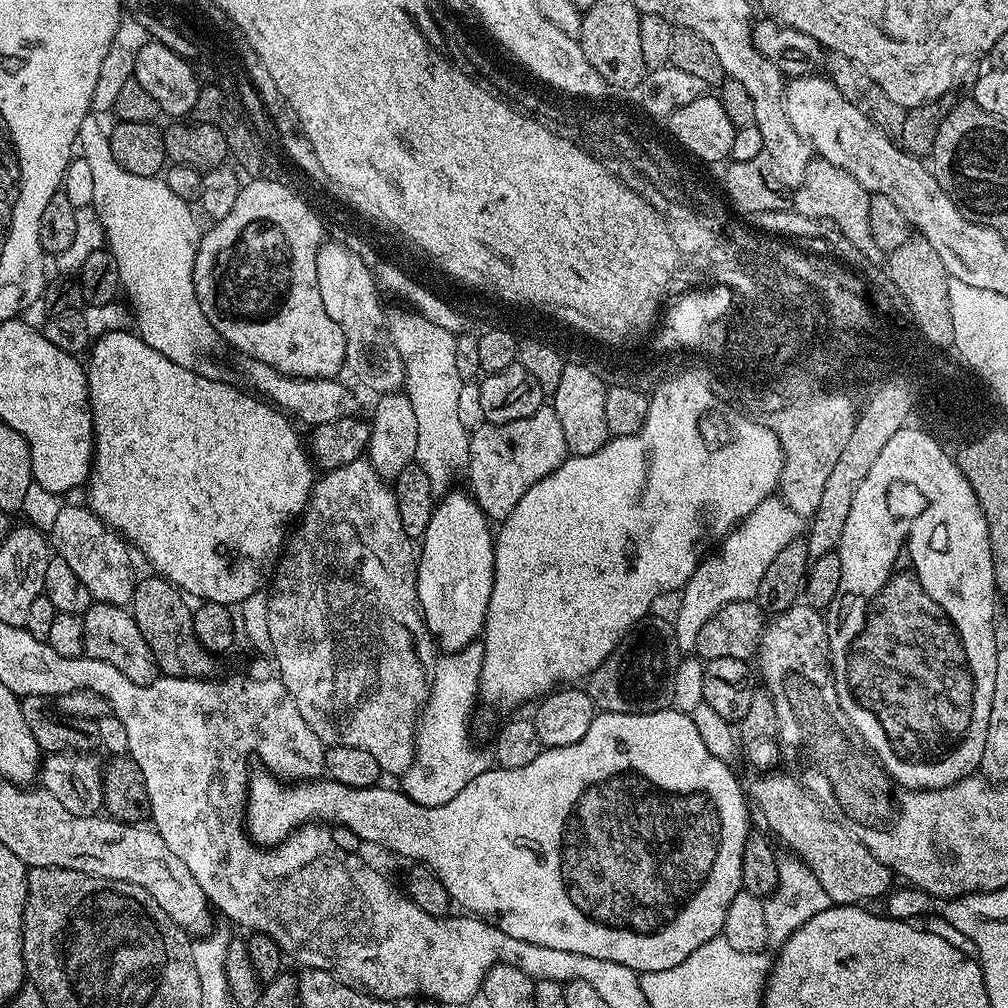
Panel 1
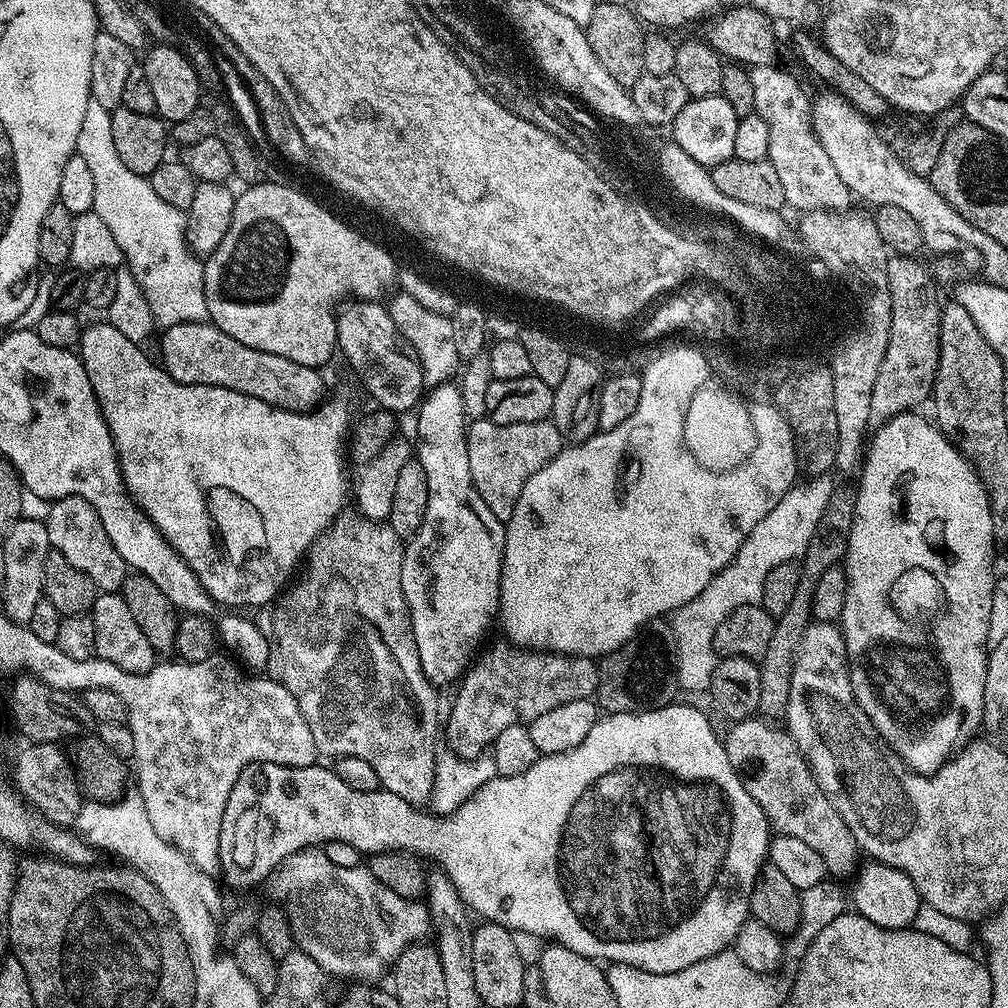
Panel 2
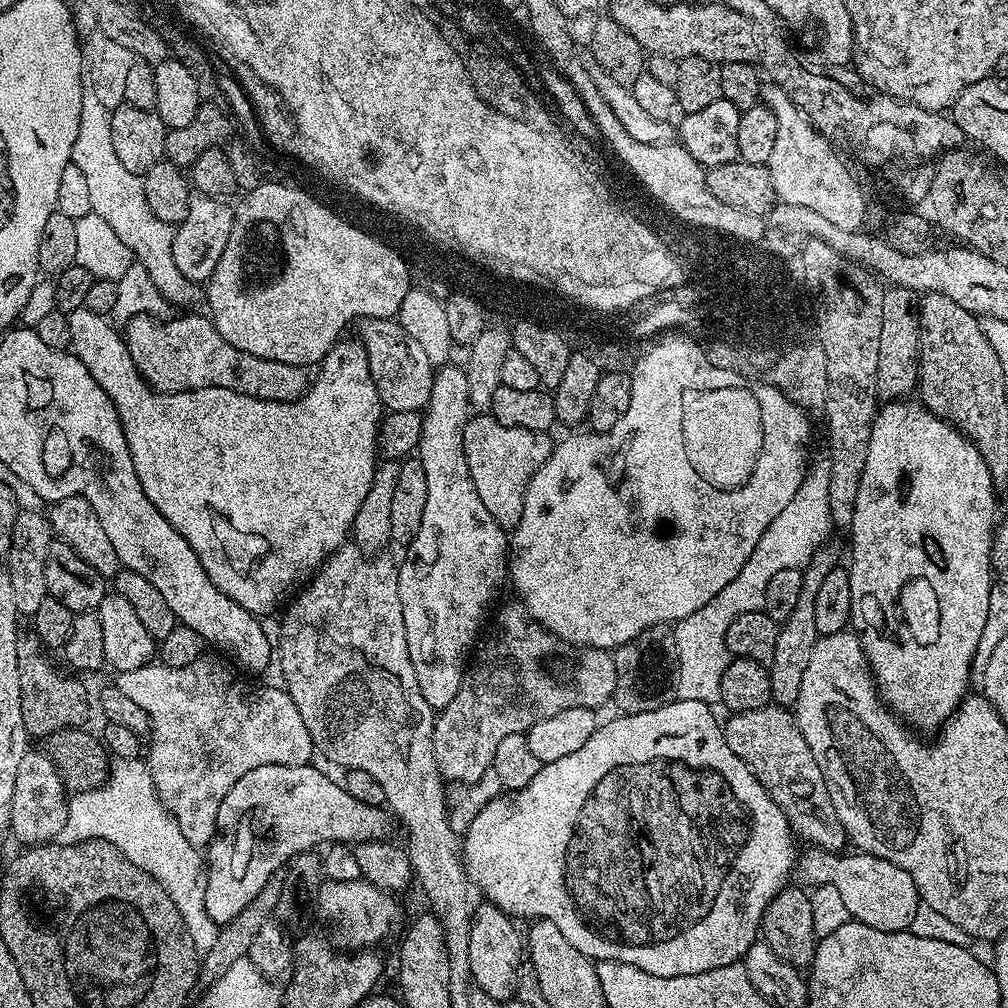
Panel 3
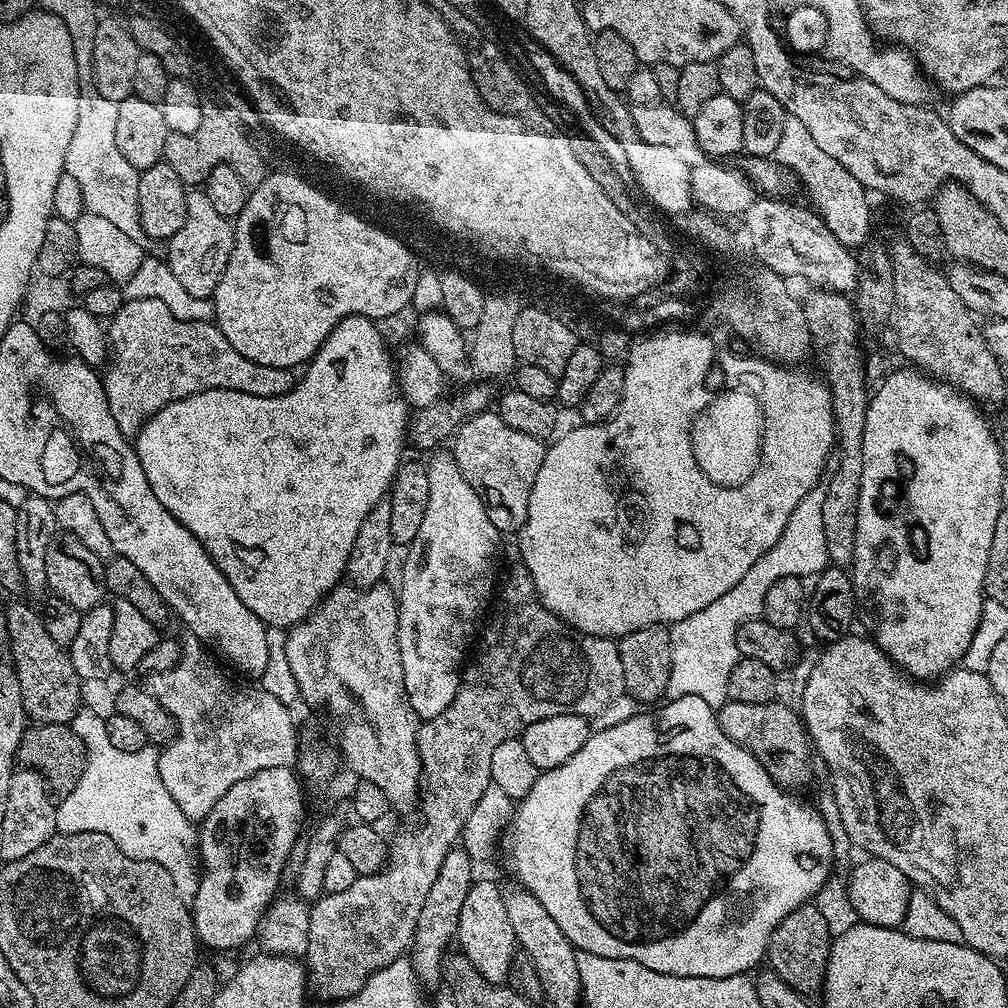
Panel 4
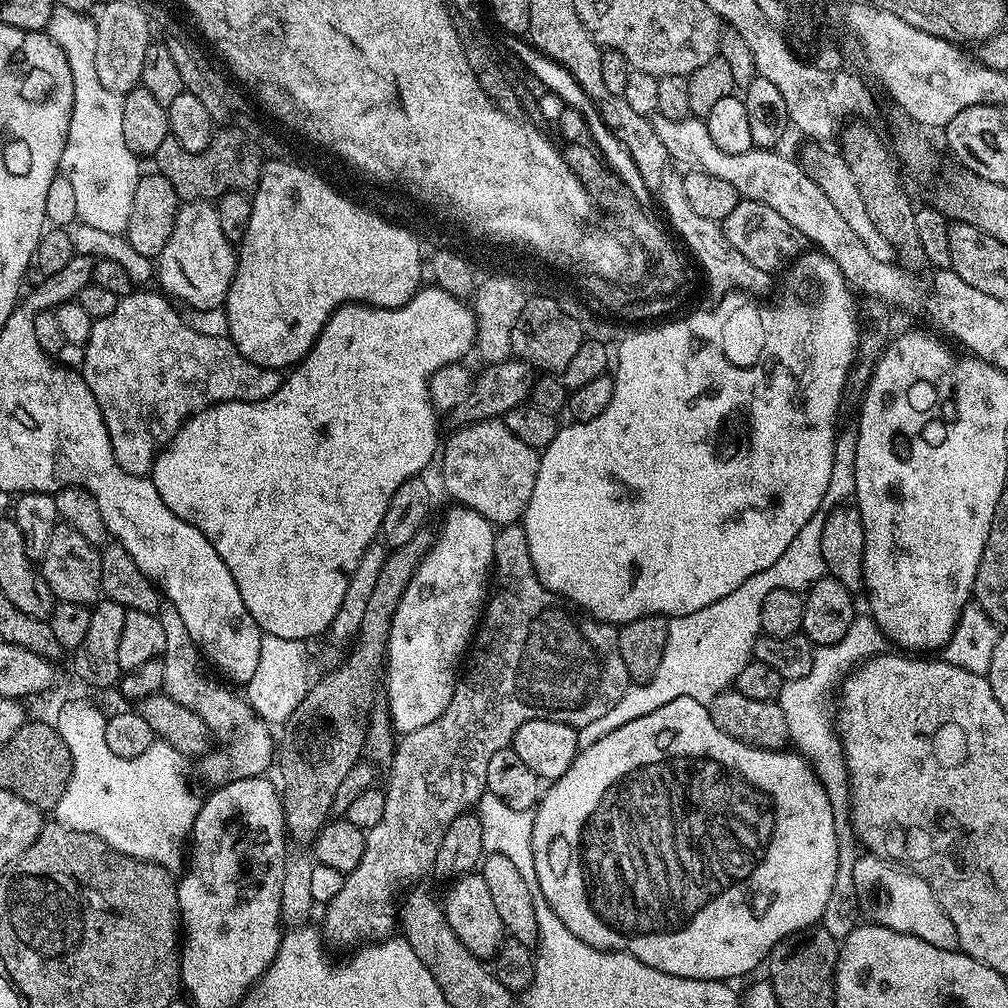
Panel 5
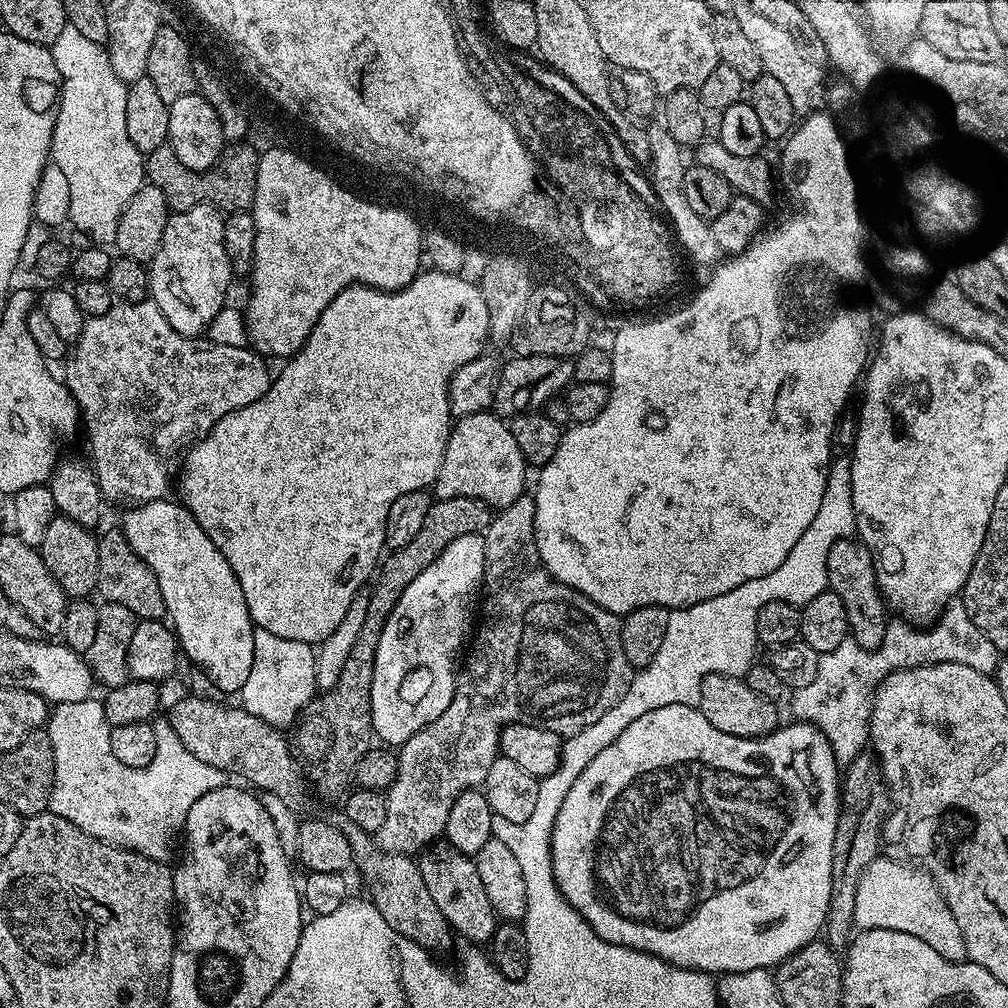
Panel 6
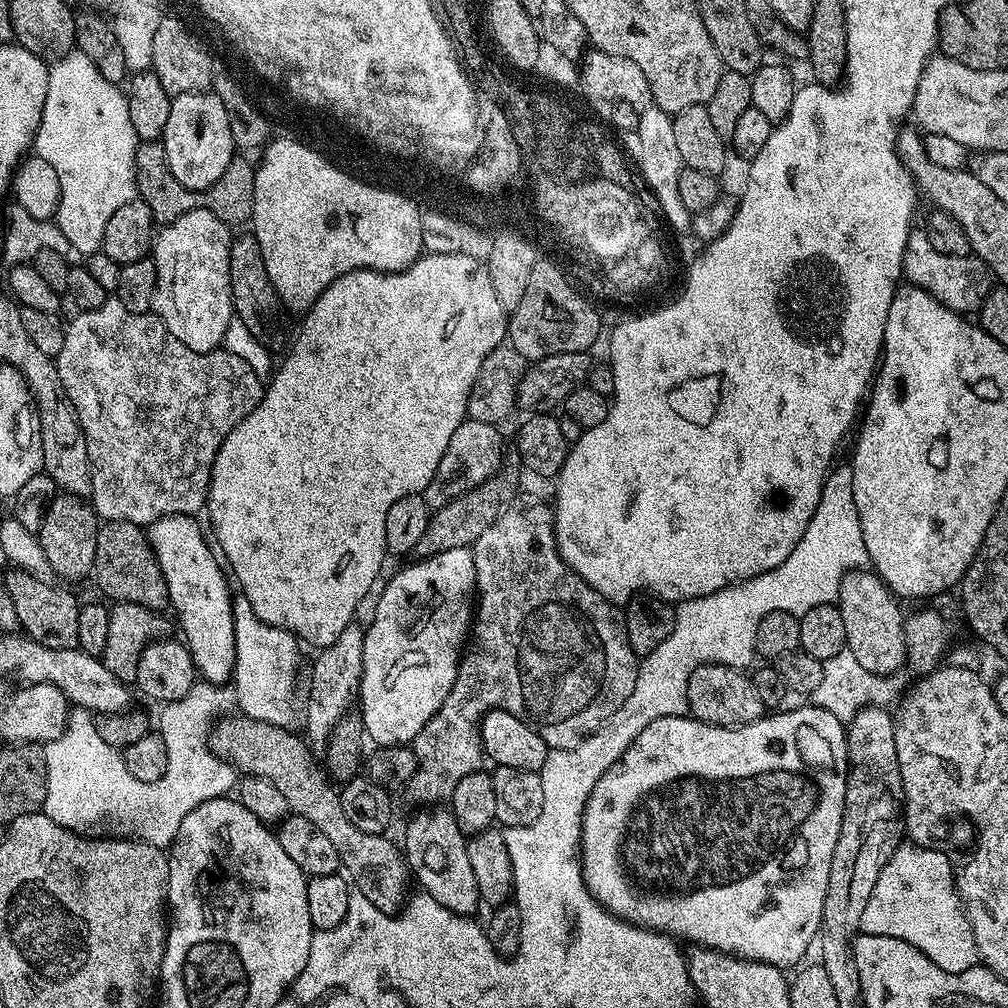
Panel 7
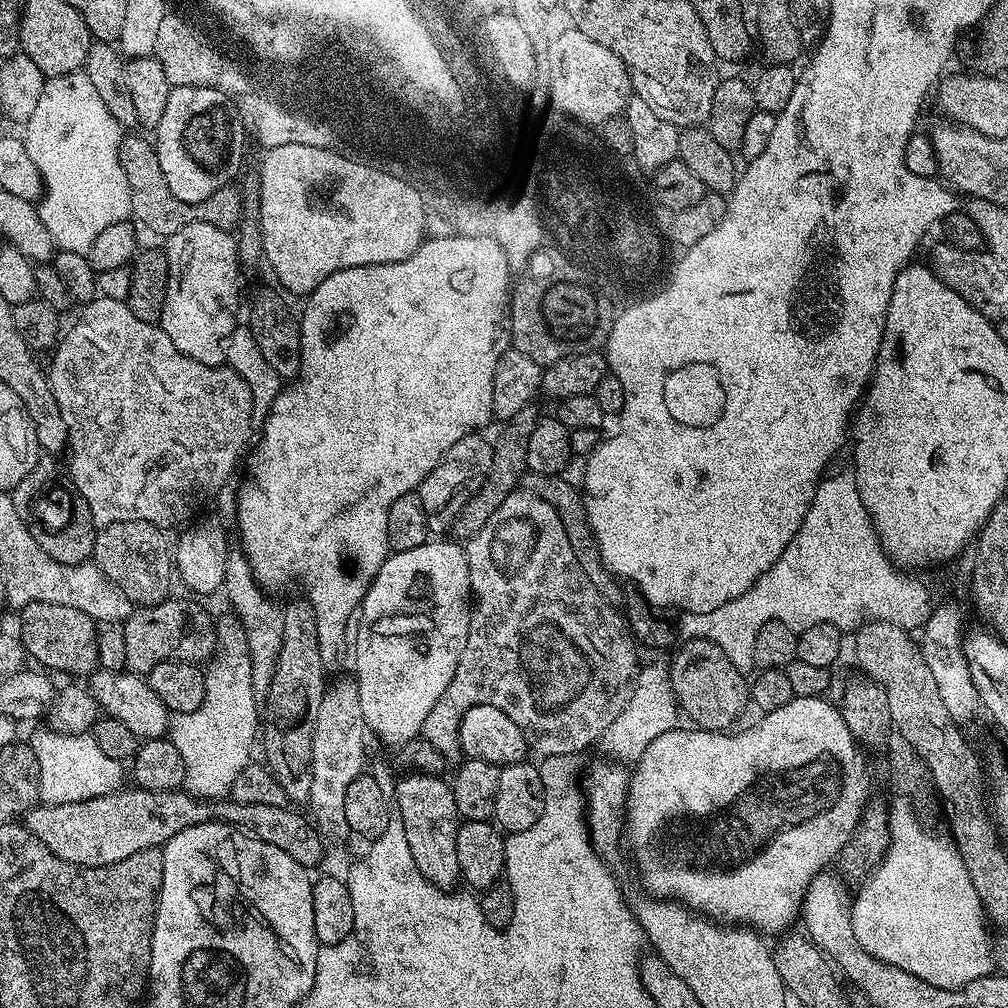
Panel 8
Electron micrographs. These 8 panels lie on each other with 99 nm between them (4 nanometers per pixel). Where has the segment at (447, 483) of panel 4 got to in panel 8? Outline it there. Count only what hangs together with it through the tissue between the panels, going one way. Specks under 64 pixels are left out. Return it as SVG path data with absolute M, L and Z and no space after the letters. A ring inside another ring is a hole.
M448 538L433 539L422 546L414 546L414 550L392 552L384 561L382 570L378 570L358 609L358 623L354 628L354 679L362 702L364 722L371 735L373 732L378 739L394 746L404 745L420 736L426 714L430 714L434 702L446 694L446 686L450 686L450 678L454 678L454 670L458 670L458 658L462 658L470 634L474 597L468 554L461 545L459 548L444 539Z

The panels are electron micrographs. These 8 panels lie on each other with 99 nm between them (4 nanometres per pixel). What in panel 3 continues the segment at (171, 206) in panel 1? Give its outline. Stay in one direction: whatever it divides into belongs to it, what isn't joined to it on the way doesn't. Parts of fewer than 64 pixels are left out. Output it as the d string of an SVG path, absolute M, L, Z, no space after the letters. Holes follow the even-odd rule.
M85 90L82 94L82 110L78 118L78 138L72 147L71 163L76 164L78 170L82 170L82 174L86 177L86 183L89 184L92 212L98 214L98 218L106 221L114 230L114 234L118 234L118 238L122 238L122 242L126 242L126 246L132 251L135 263L140 264L148 271L148 277L154 282L154 286L158 286L161 297L167 303L168 300L172 304L196 304L199 300L201 303L201 289L199 292L196 289L199 287L193 280L186 278L182 274L182 270L178 270L178 266L174 264L174 250L172 249L173 225L162 222L162 218L158 218L154 214L154 210L150 210L150 202L146 202L143 179L130 174L130 170L126 170L126 166L122 166L122 162L114 150L114 141L110 139L111 117L111 111L106 106L102 106L102 102L97 95L90 90Z

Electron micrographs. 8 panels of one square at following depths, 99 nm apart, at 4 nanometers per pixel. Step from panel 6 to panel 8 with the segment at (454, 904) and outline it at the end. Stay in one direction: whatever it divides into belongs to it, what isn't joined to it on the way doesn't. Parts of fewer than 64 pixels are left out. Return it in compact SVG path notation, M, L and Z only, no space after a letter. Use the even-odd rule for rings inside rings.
M415 770L404 775L406 776L401 775L396 782L394 808L395 811L402 814L402 830L406 830L406 842L410 845L410 854L414 854L414 862L418 865L418 870L422 870L422 874L430 882L434 882L434 886L445 890L455 889L452 887L455 886L456 880L458 884L461 879L456 843L458 842L458 830L462 821L454 806L451 783L439 775L428 775Z

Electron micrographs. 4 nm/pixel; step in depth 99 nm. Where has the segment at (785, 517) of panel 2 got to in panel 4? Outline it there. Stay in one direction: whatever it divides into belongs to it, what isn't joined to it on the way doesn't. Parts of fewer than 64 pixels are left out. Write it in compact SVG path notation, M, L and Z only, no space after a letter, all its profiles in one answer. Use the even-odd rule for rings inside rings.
M824 482L817 484L810 490L810 494L806 494L806 498L802 498L802 502L798 502L798 506L794 506L794 514L790 514L790 522L786 522L778 542L774 542L774 546L770 546L770 550L766 550L766 554L762 554L758 562L746 570L738 586L726 590L726 594L710 602L710 606L671 625L672 665L666 693L668 700L697 696L717 710L728 703L730 670L734 670L741 658L736 645L738 626L747 620L763 617L766 590L770 590L778 578L815 578L829 567L826 534L822 534L822 502L826 502Z

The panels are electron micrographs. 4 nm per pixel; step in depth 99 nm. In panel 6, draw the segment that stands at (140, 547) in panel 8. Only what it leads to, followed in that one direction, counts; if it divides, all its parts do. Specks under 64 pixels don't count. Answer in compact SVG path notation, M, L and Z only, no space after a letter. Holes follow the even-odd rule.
M123 531L99 533L98 546L98 582L96 592L101 601L118 606L126 606L137 621L164 620L166 602L162 598L162 586L158 586L158 578L154 578L154 570L134 554L130 542L126 542Z

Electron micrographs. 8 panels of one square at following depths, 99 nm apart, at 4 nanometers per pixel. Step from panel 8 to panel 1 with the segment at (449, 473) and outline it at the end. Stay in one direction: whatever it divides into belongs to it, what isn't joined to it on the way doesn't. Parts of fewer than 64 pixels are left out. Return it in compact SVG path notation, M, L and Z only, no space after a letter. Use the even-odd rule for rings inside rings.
M550 406L539 408L530 418L518 418L518 422L505 424L485 423L471 433L468 441L468 463L466 473L472 483L470 495L489 521L505 520L518 506L518 498L542 478L546 478L570 453L566 446L566 434L562 434L562 422Z

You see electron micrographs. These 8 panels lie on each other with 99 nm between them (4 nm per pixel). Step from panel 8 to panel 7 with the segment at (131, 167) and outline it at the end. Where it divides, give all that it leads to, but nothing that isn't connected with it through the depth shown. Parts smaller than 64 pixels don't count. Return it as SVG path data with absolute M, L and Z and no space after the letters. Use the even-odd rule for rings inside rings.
M140 142L136 146L136 191L139 199L144 200L150 208L153 221L160 226L174 222L174 218L182 218L182 214L195 208L210 210L229 226L247 225L252 218L256 173L251 163L248 165L240 159L233 159L232 164L226 166L226 174L222 174L218 182L204 191L192 191L182 186L182 182L178 182L174 174L170 174L163 143Z

